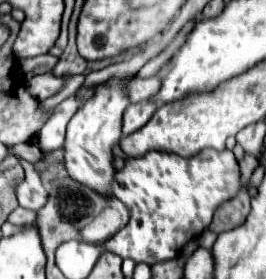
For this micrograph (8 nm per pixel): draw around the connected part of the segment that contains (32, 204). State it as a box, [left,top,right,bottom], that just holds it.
[16,162,46,210]

